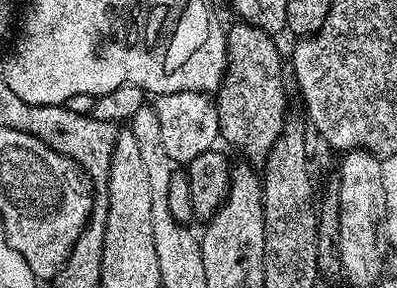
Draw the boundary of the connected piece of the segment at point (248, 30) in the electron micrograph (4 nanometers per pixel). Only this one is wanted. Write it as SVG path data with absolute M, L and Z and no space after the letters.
M229 24L228 66L214 100L220 120L220 137L245 153L252 163L263 163L270 147L282 135L288 113L288 93L284 90L286 61L276 46L276 38L253 25Z

